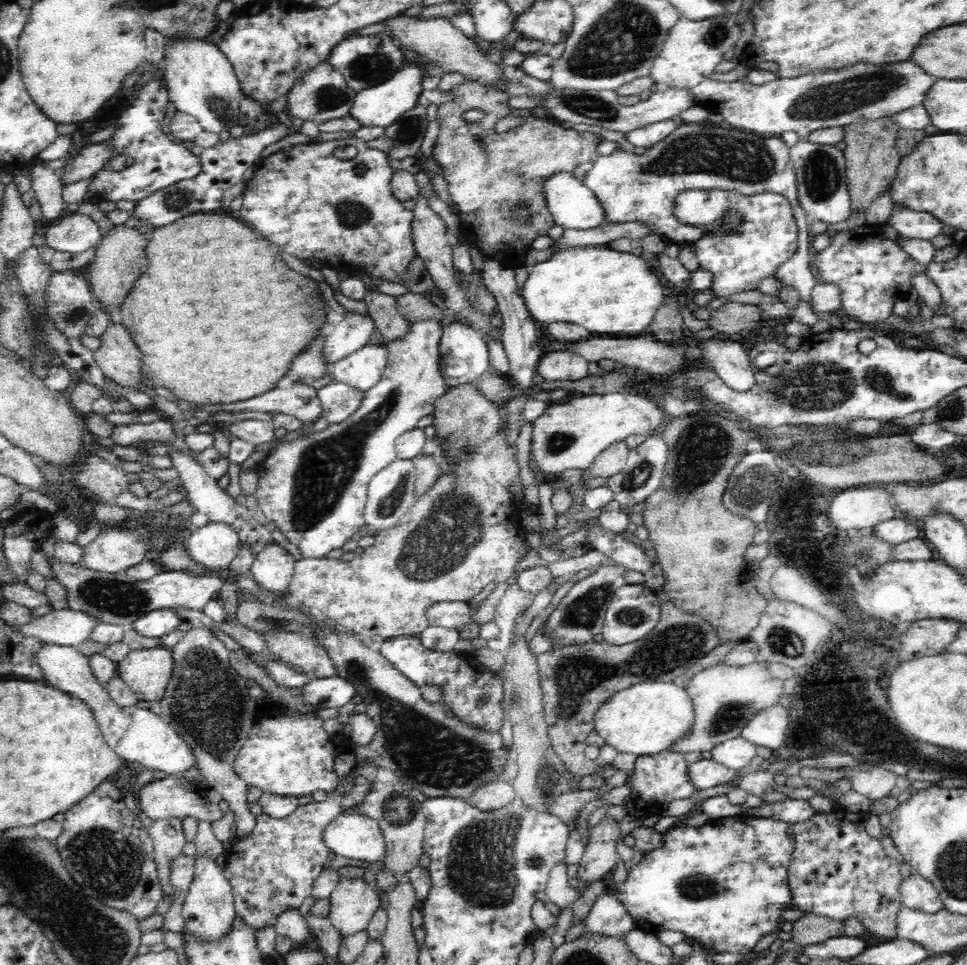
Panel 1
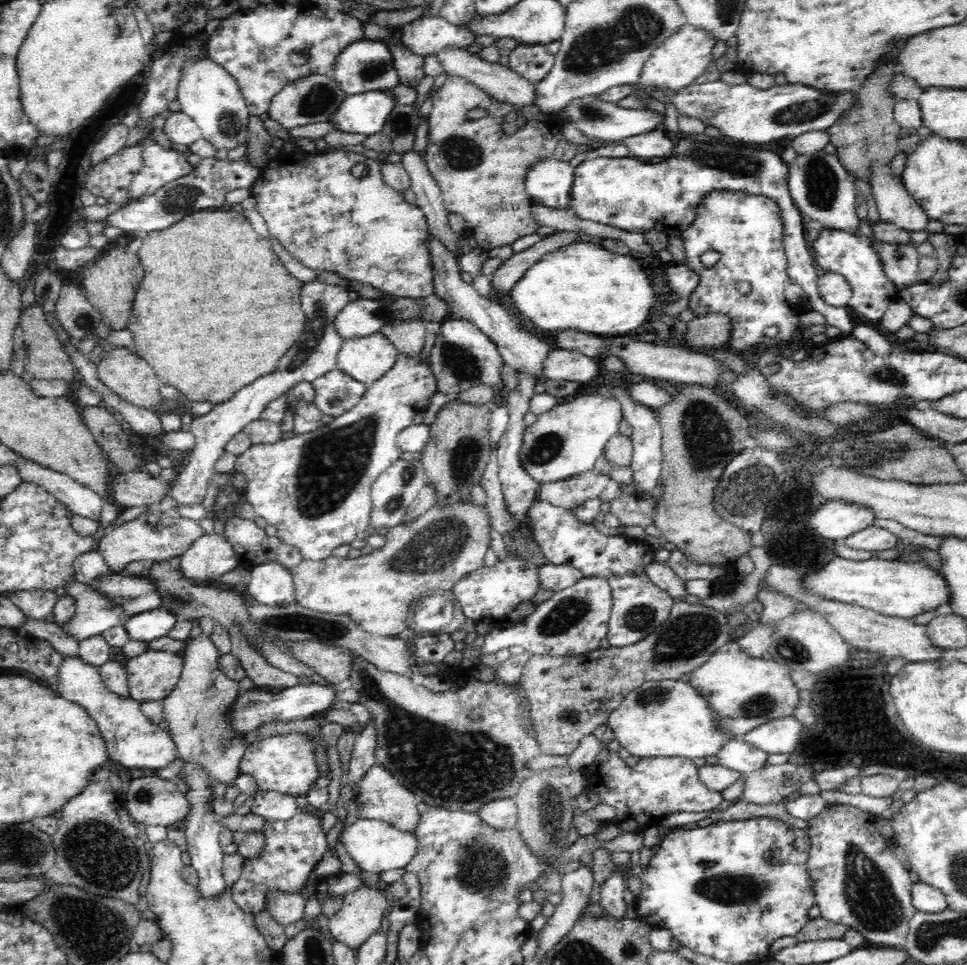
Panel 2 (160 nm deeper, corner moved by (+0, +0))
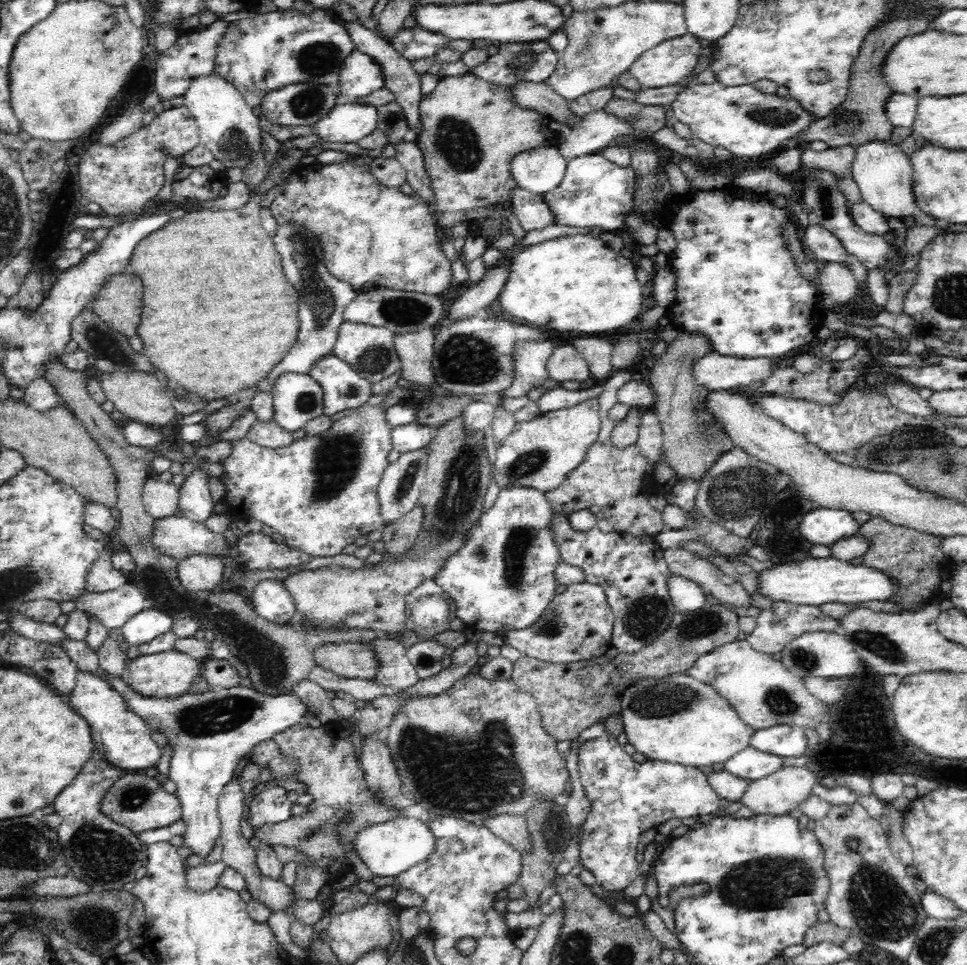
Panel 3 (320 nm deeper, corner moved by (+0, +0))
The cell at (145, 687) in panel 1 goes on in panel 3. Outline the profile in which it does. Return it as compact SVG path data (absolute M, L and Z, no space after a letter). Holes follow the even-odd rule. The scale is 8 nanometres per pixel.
M176 650L162 651L158 654L139 655L129 660L126 670L126 680L130 687L144 697L171 698L182 696L190 687L190 682L198 671L202 670L201 659L178 652Z

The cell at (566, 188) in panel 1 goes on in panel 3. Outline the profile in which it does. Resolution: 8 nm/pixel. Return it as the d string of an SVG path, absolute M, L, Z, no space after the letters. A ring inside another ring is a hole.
M557 144L545 149L532 149L513 158L511 171L518 187L544 195L561 184L567 162Z

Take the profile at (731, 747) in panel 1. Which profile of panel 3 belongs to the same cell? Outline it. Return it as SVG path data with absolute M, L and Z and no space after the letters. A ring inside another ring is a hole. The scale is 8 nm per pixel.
M752 746L736 751L724 762L724 770L748 782L764 778L782 767L782 757L756 750Z

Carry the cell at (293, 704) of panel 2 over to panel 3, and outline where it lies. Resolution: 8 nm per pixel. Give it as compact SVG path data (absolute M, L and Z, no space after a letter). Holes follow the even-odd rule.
M66 638L61 640L61 646L70 655L70 659L78 665L79 670L92 671L100 678L106 679L109 685L125 699L125 705L130 710L141 715L151 730L158 730L158 732L166 736L167 743L173 750L168 778L176 783L177 796L182 806L181 816L187 827L186 834L183 836L183 845L190 847L193 854L198 855L205 862L221 834L221 821L218 813L219 798L226 784L232 780L238 762L256 744L272 739L279 732L284 732L287 728L304 722L306 717L309 716L305 697L296 693L268 696L254 690L252 687L240 685L230 688L216 686L210 692L190 694L190 696L182 695L171 698L144 697L142 693L138 693L138 691L130 687L126 677L107 678L107 676L103 676L102 672L99 672L98 653L94 649L90 649L86 641Z

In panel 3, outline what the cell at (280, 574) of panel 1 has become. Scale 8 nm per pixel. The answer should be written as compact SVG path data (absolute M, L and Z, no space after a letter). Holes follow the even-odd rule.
M265 579L252 588L252 605L258 616L268 622L286 625L296 616L297 610L290 592L277 579Z

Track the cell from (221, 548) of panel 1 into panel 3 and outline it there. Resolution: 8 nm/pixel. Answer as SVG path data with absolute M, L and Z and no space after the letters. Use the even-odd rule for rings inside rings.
M213 553L192 554L177 566L180 584L190 593L212 592L222 582L224 558Z

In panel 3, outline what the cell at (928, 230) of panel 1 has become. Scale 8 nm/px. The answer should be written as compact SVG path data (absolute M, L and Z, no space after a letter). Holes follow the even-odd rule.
M874 141L856 148L852 162L852 180L856 182L863 201L884 216L903 220L916 210L917 202L911 184L911 164L909 156L902 151L900 144L892 141Z

